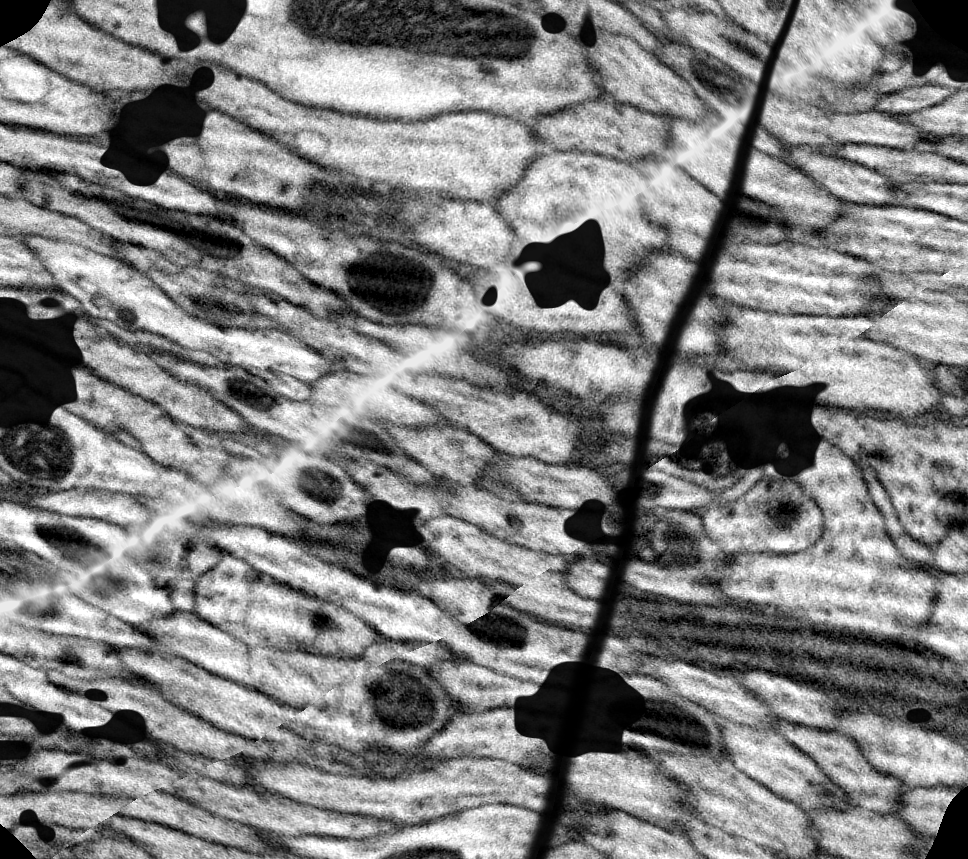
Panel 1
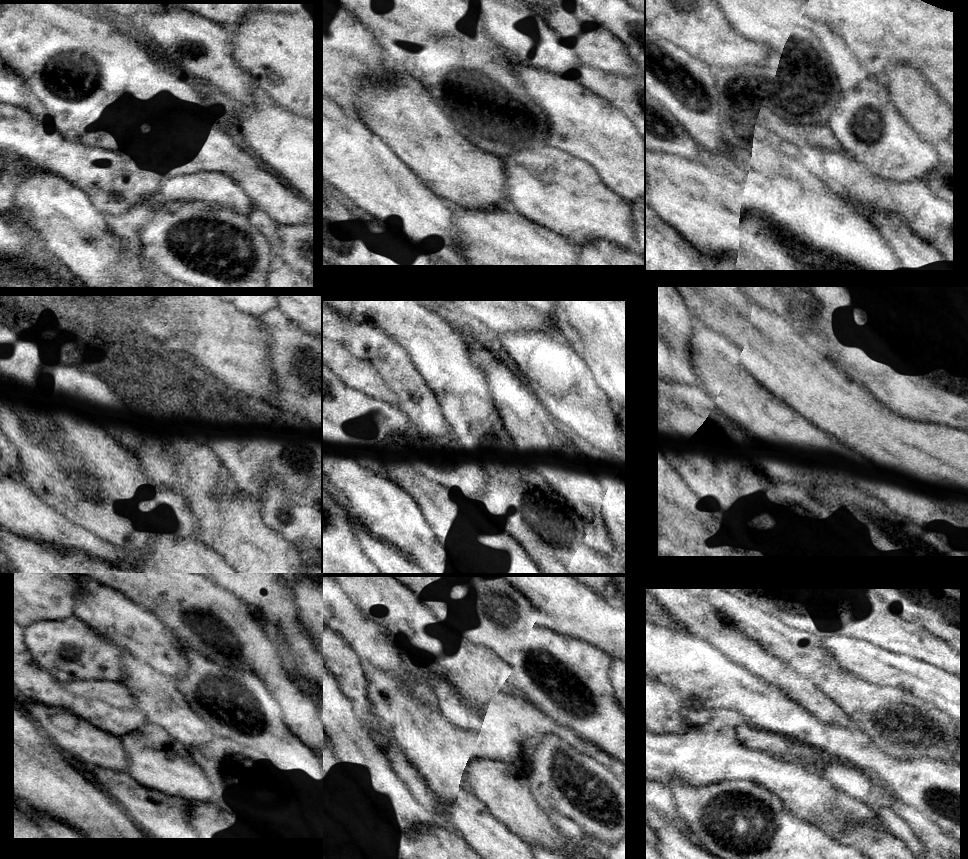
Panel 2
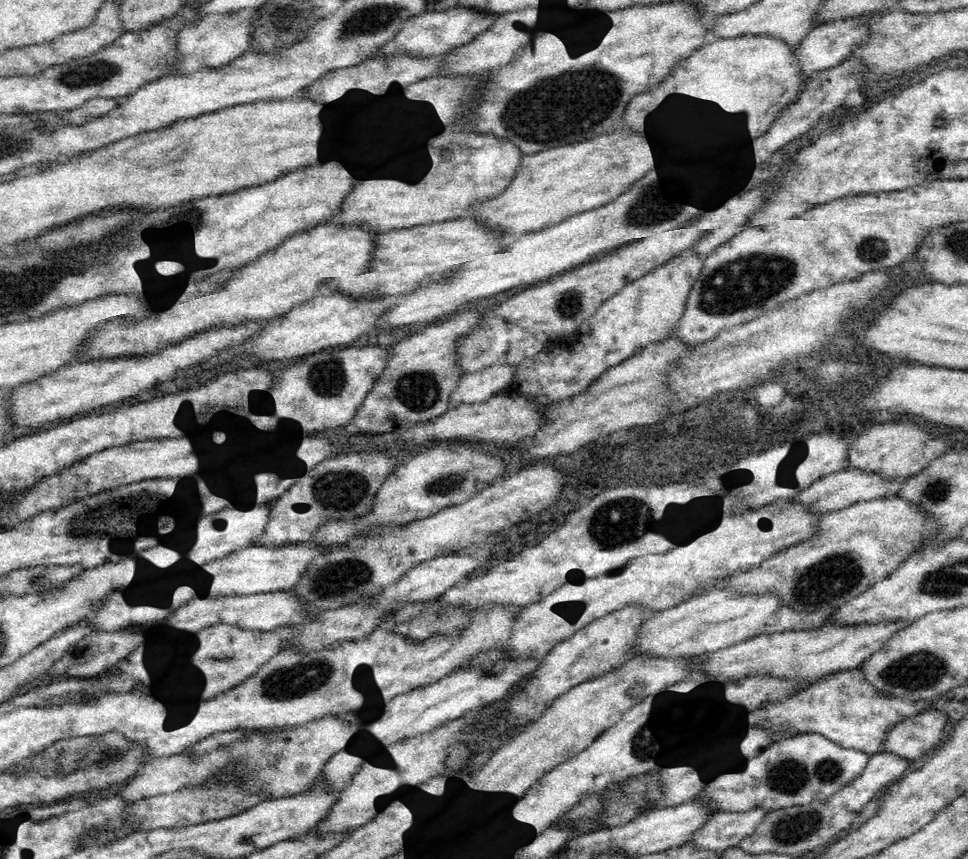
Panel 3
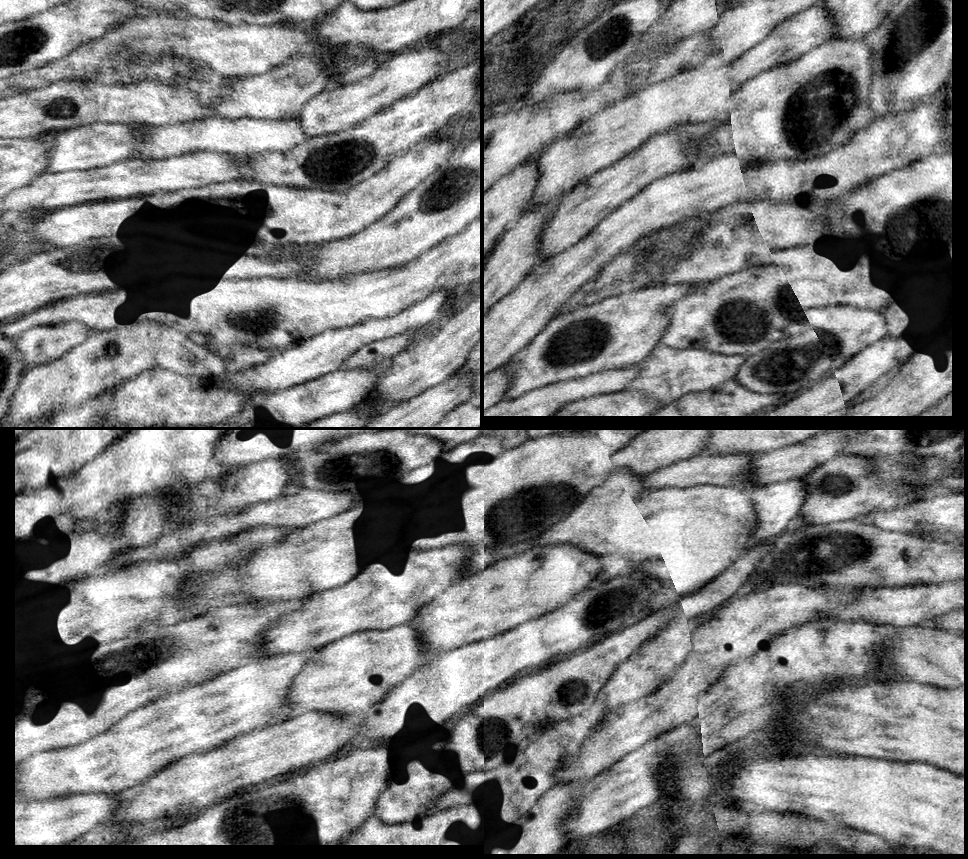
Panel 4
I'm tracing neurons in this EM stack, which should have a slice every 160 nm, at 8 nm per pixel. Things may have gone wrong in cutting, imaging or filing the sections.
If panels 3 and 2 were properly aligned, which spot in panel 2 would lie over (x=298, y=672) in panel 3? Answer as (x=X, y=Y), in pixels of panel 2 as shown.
(x=568, y=682)

